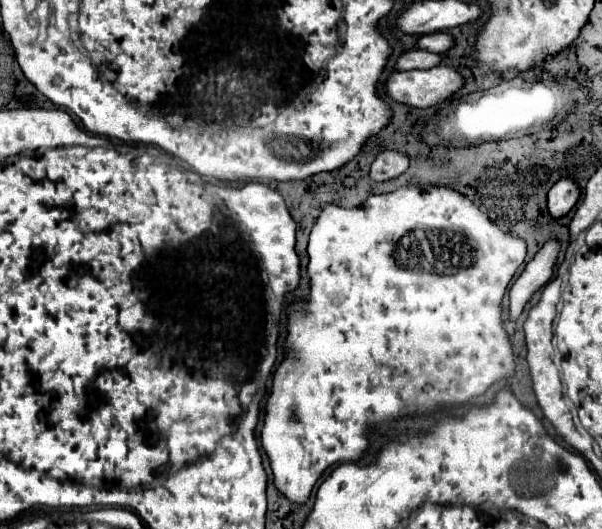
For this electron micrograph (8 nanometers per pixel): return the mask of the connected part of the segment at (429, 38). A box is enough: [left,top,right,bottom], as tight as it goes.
[419,33,455,53]

